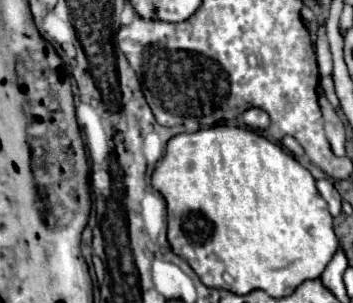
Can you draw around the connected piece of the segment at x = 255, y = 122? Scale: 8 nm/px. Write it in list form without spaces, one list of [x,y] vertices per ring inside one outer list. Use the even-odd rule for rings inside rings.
[[[247,109],[243,113],[243,121],[255,131],[265,131],[269,127],[269,115],[263,109]]]

